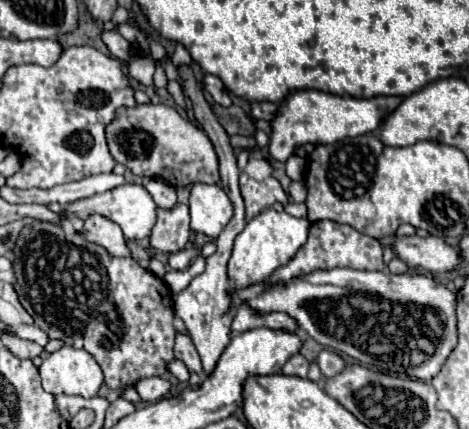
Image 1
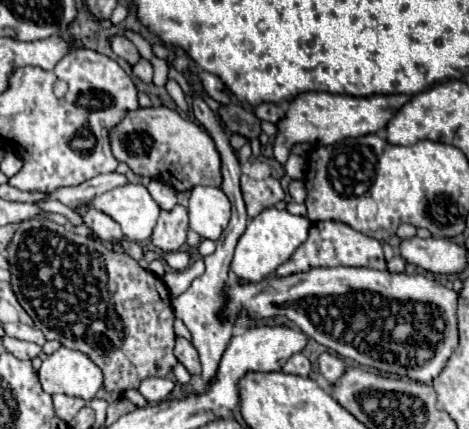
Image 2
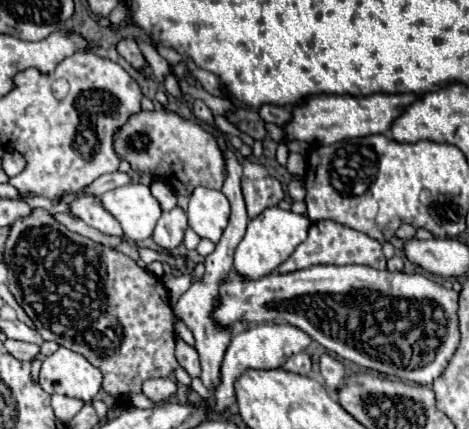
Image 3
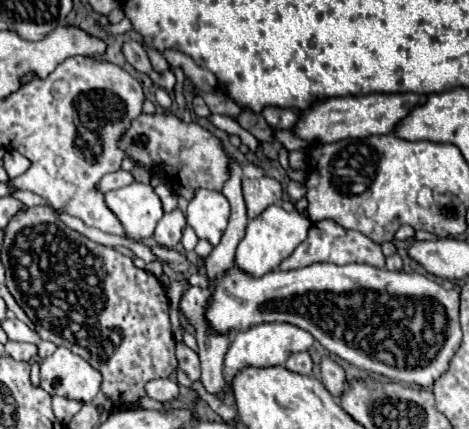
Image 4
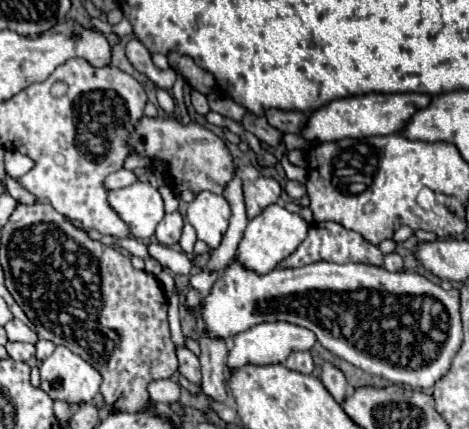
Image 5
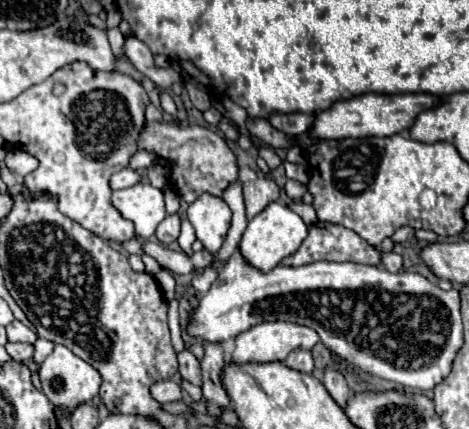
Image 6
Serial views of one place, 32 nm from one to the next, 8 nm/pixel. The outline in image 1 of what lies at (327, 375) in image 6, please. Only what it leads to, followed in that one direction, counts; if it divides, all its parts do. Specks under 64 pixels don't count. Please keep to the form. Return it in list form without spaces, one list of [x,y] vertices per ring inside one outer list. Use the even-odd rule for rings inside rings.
[[[324,348],[318,356],[318,366],[324,376],[336,376],[336,372],[340,372],[340,368],[344,368],[344,360],[340,354]]]

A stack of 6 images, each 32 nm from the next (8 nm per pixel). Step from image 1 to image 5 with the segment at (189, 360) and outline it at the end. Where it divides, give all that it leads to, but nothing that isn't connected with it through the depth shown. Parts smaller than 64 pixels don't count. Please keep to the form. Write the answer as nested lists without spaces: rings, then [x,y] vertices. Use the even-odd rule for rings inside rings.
[[[186,346],[178,348],[176,354],[178,354],[178,362],[180,362],[178,372],[184,374],[190,382],[200,384],[200,362],[198,362],[198,356],[194,352],[190,352]]]

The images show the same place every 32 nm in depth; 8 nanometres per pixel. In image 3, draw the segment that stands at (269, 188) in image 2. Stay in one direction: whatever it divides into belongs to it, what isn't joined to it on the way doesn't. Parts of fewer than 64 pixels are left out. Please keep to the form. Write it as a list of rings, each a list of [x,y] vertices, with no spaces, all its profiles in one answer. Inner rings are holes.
[[[244,176],[242,194],[244,194],[244,202],[246,202],[246,210],[250,218],[256,218],[262,210],[276,206],[284,198],[284,190],[280,182],[272,176],[262,180],[250,180]]]

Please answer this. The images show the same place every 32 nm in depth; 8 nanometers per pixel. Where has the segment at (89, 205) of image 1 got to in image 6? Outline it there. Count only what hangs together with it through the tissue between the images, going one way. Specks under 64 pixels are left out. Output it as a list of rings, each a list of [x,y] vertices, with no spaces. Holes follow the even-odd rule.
[[[138,182],[124,190],[112,192],[112,206],[122,214],[122,218],[134,224],[138,238],[150,238],[156,232],[160,220],[164,220],[164,196],[150,182]]]

